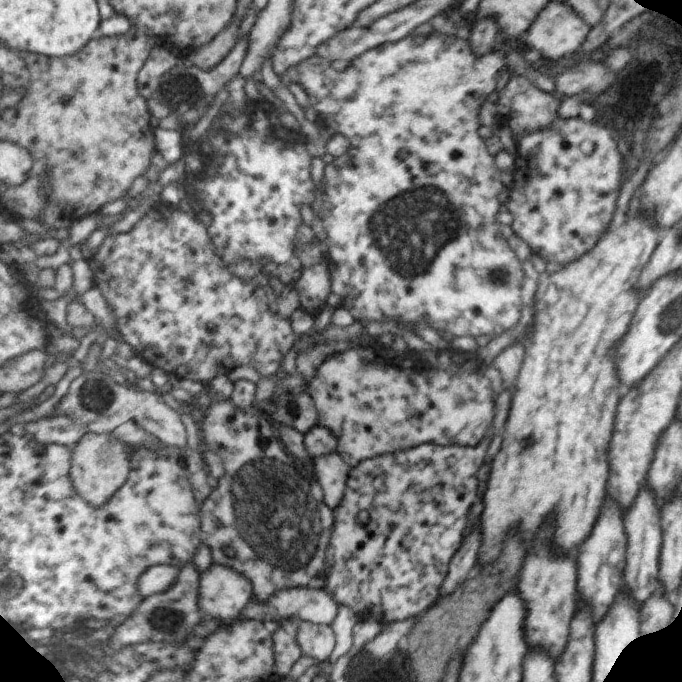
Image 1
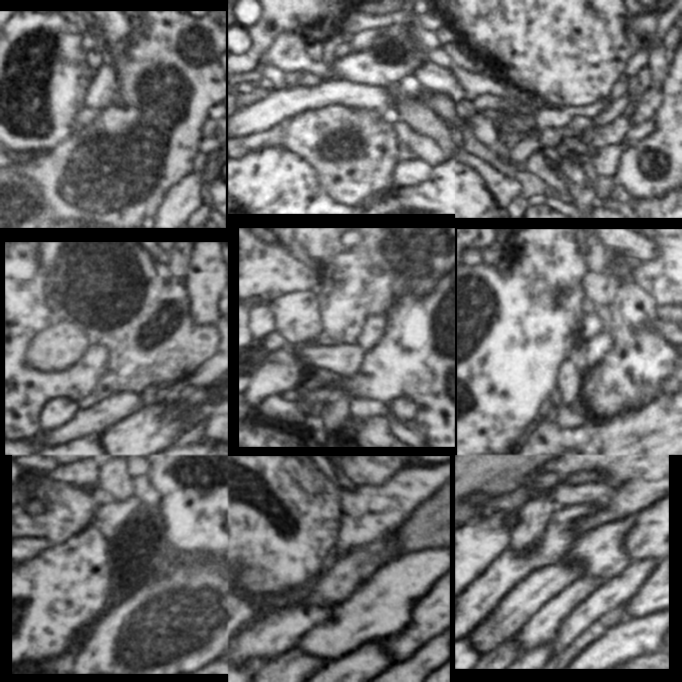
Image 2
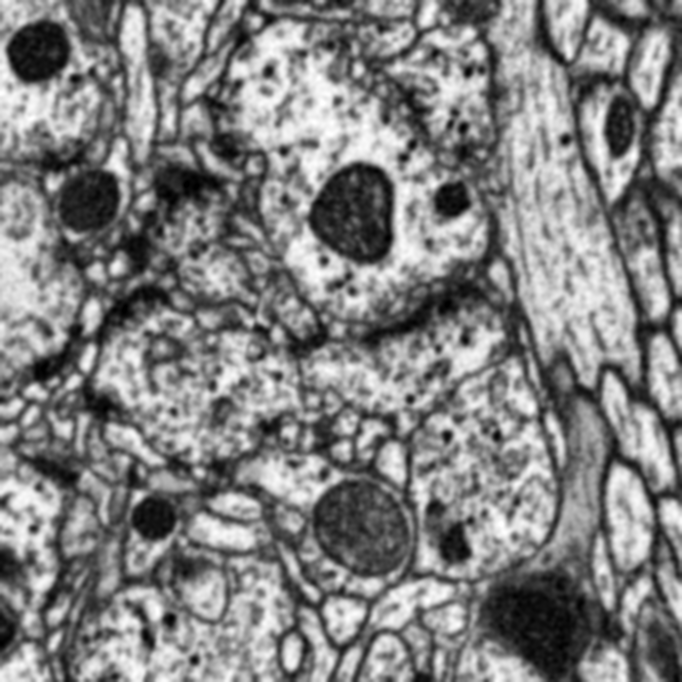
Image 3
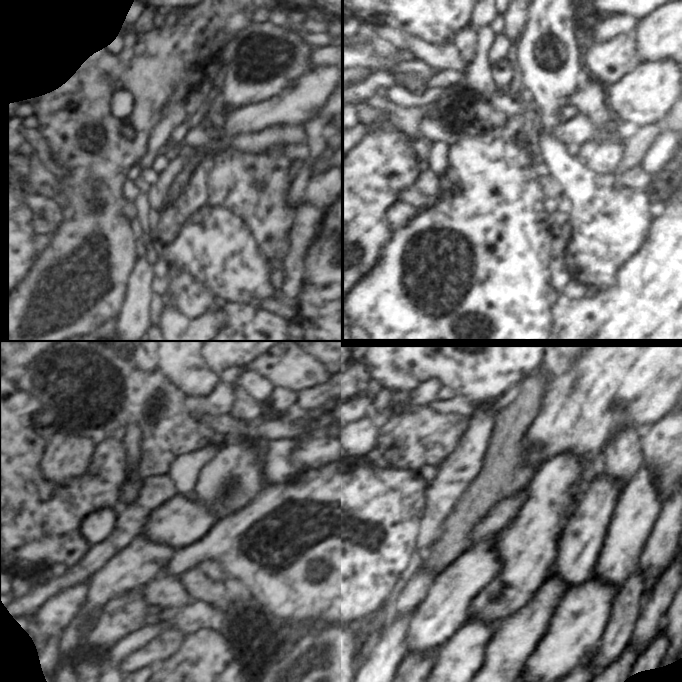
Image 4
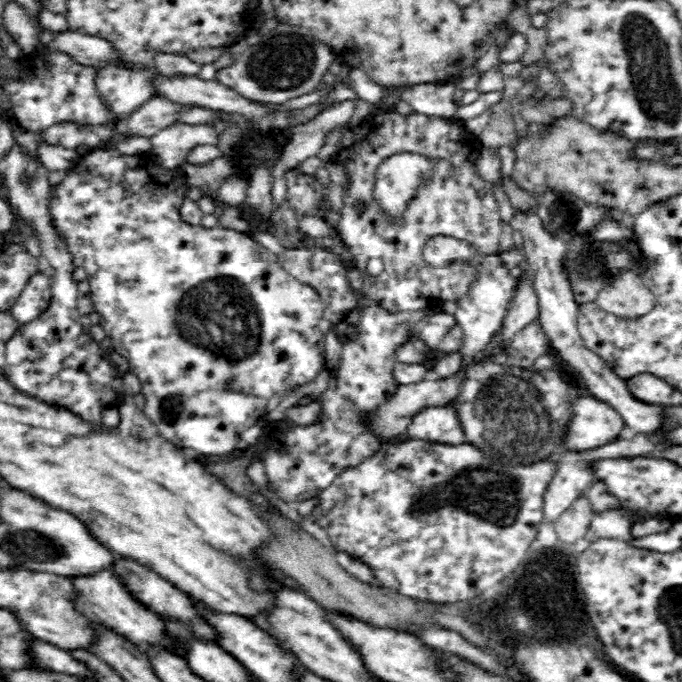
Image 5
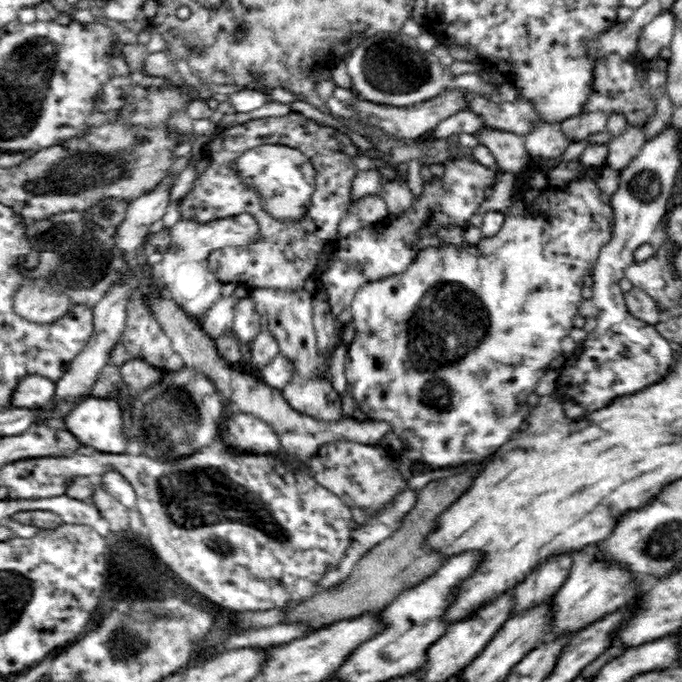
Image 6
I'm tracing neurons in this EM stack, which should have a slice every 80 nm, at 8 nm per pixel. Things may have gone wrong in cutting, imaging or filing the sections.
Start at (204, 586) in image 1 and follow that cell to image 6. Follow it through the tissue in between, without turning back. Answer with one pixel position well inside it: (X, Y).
(97, 425)

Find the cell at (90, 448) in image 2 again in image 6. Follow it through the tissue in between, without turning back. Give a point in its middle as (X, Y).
(41, 441)

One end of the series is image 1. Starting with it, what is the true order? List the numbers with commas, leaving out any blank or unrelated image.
1, 3, 5, 6, 4, 2

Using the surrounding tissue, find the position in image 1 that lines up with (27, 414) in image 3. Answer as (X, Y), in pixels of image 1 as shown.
(35, 249)

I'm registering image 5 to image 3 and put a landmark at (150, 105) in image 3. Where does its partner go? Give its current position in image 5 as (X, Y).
(171, 89)

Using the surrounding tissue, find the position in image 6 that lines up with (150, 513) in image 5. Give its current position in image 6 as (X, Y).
(531, 515)

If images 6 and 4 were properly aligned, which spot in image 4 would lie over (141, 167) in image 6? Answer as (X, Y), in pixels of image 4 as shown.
(110, 272)

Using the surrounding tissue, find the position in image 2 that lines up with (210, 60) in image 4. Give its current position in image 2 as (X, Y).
(347, 26)

